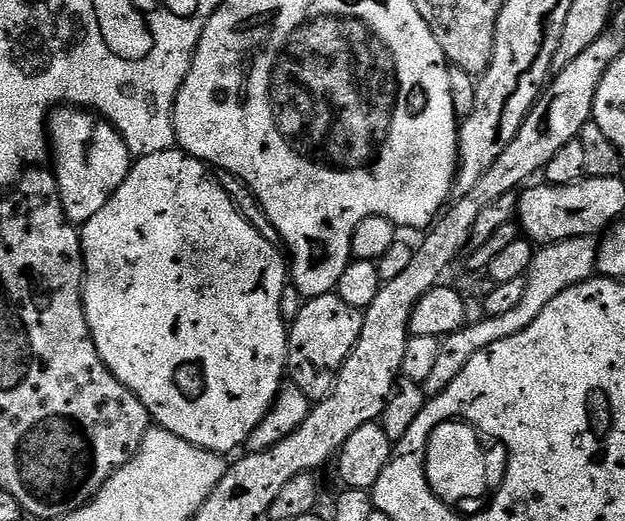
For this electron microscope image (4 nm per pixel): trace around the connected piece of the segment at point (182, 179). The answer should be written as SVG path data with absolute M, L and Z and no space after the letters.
M180 147L159 151L134 160L127 179L111 195L107 207L99 215L91 215L87 224L80 226L81 252L85 255L85 279L83 296L85 299L85 318L89 324L89 335L92 337L103 363L141 400L150 418L160 428L195 443L212 453L222 455L236 454L237 448L244 446L248 437L260 425L276 402L277 394L287 377L289 364L289 331L283 315L279 311L279 299L287 284L287 261L282 250L272 245L237 209L237 205L227 195L220 180L213 177L214 170L206 162L195 159Z

